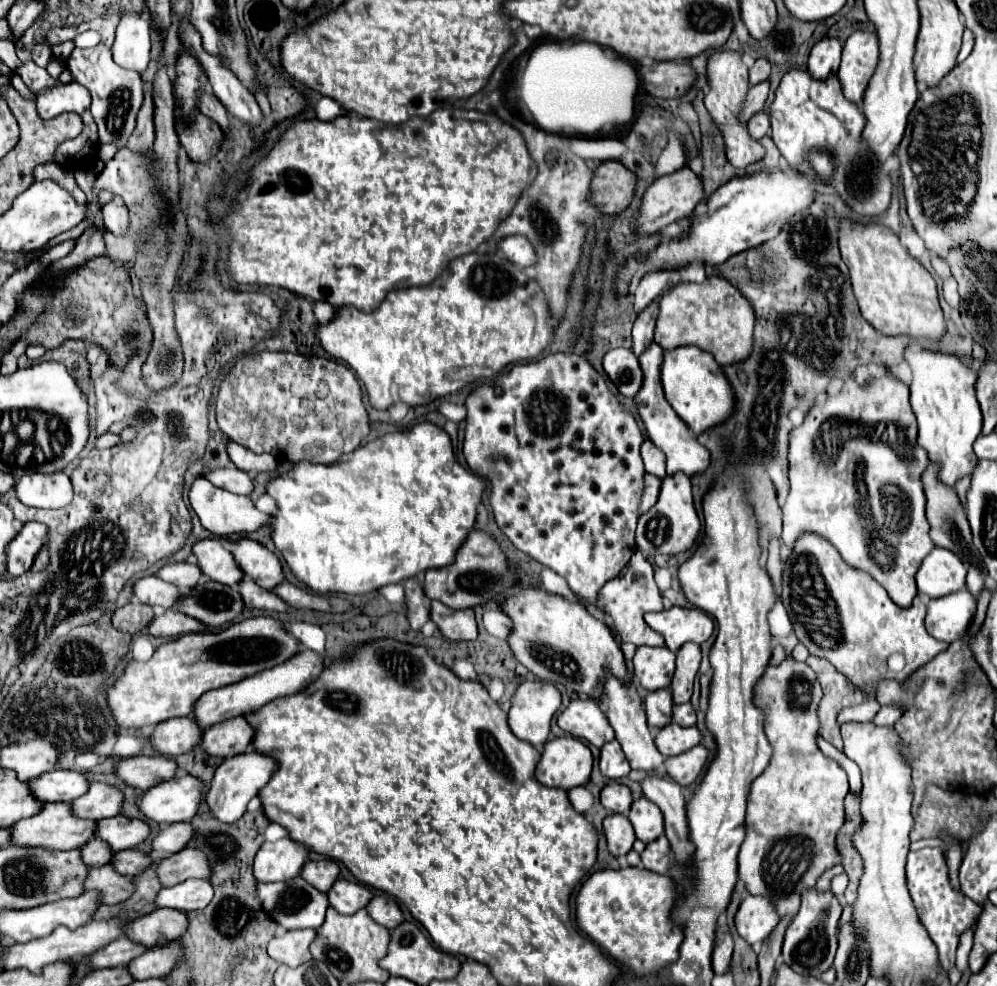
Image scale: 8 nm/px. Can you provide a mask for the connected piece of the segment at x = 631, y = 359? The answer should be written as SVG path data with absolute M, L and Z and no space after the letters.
M612 349L602 359L604 371L624 397L634 397L642 385L642 371L630 349Z

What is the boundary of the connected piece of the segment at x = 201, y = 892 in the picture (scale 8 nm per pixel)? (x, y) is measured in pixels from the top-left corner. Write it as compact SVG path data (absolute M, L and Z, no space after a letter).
M188 879L180 885L160 889L156 895L156 907L170 907L178 911L204 909L212 901L212 885L208 879Z

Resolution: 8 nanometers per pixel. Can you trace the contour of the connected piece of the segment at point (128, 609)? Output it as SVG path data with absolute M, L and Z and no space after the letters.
M130 601L128 605L124 605L112 613L112 625L118 631L132 635L132 633L144 631L144 627L150 623L152 617L154 617L152 607L138 603L138 601Z

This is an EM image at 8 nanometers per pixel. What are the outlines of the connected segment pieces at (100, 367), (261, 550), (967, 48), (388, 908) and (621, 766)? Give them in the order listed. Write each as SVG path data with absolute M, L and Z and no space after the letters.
M105 352L104 357L100 357L100 359L94 359L94 361L90 361L90 359L88 359L88 361L90 363L90 372L92 379L100 377L100 375L104 373L108 364L108 358Z
M246 537L236 539L232 555L238 567L244 571L244 575L254 579L258 587L272 591L280 581L284 581L278 557L260 543Z
M966 31L966 33L964 33L964 39L962 39L962 49L960 49L958 57L956 57L956 63L962 63L962 61L964 61L964 59L970 55L970 51L972 51L972 45L974 45L972 33L970 33L970 31Z
M376 895L376 897L368 903L366 911L368 911L368 915L370 915L376 923L384 925L386 929L392 929L392 927L396 927L398 923L404 921L398 903L396 903L392 897L388 897L388 895Z
M616 739L600 749L600 771L610 779L620 779L630 773L630 763Z

